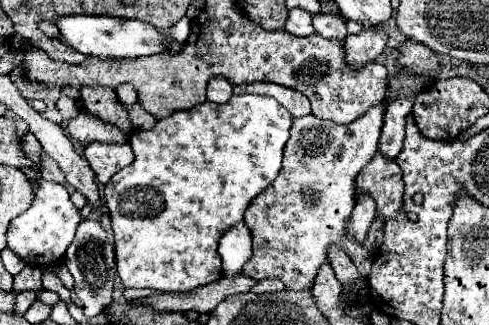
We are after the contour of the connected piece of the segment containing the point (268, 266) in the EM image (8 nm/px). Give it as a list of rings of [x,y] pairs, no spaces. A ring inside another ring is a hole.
[[[401,70],[389,78],[383,102],[369,108],[367,114],[351,124],[341,126],[311,114],[293,120],[291,138],[285,144],[283,170],[245,210],[245,224],[253,234],[253,256],[241,270],[245,276],[253,280],[279,278],[289,290],[309,290],[321,266],[329,262],[327,248],[331,244],[343,248],[357,270],[365,278],[369,276],[373,254],[347,234],[347,222],[355,204],[355,178],[377,154],[387,102],[397,96],[413,96],[413,92],[427,88],[431,84],[425,76]]]

